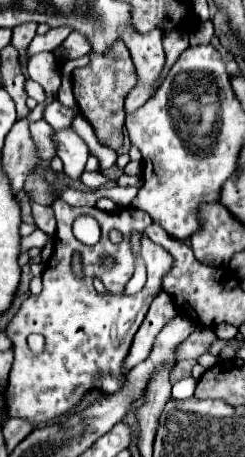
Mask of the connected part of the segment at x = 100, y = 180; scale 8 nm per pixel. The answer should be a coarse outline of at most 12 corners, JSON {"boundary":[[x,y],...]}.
{"boundary":[[85,171],[81,175],[83,185],[99,189],[107,183],[103,173]]}

